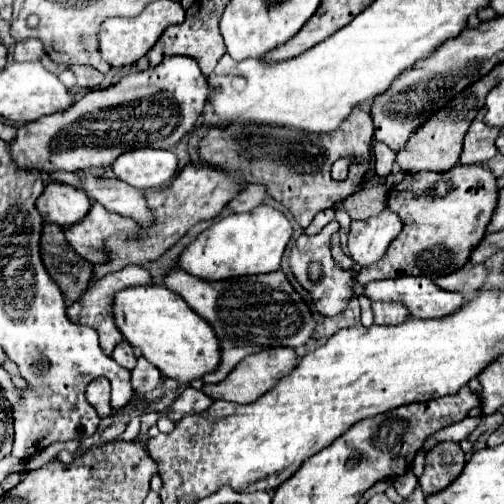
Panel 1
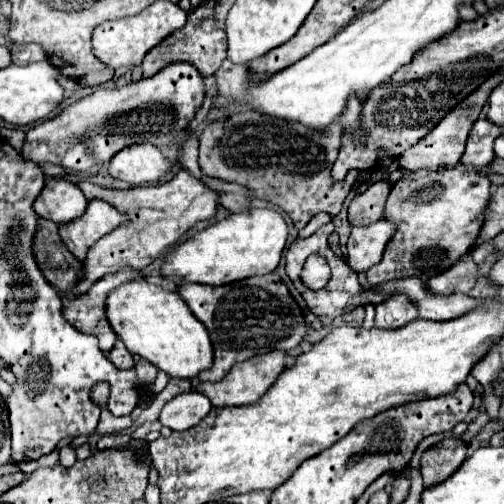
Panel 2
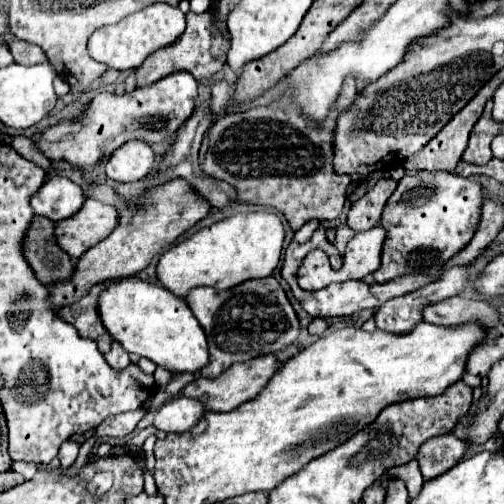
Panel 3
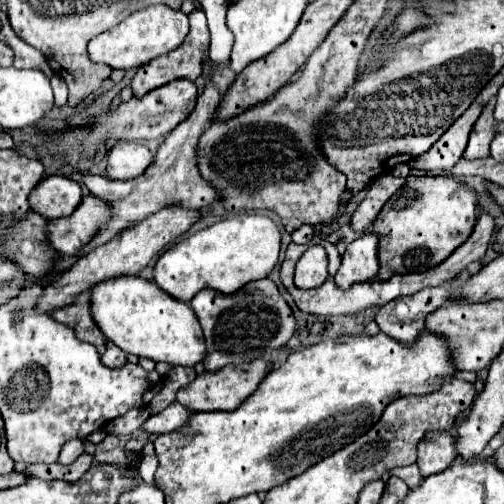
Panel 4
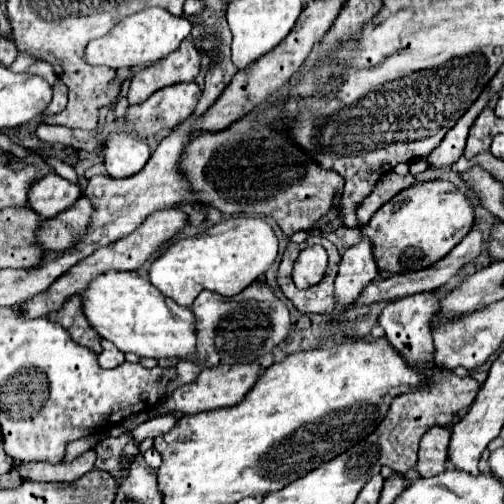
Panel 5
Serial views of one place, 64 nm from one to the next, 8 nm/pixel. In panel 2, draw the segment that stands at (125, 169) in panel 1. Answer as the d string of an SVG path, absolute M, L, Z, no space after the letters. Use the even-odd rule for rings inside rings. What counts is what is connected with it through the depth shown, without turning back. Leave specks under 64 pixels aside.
M132 144L130 148L122 148L122 152L110 160L108 174L116 180L128 182L130 186L142 186L158 184L170 168L172 162L168 162L156 146Z

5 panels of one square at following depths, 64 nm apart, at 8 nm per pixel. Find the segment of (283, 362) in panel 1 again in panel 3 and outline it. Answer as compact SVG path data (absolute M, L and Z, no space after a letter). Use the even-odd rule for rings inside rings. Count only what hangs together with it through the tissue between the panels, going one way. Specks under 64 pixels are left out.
M268 354L268 356L258 356L258 358L252 358L248 362L242 362L242 364L232 364L228 370L224 370L220 376L216 378L196 378L192 384L184 386L182 388L182 396L186 398L194 398L194 400L200 400L204 404L206 410L216 410L216 412L230 412L234 408L238 408L240 404L244 404L246 400L252 400L266 384L268 380L272 378L272 374L278 370L278 360L276 356Z

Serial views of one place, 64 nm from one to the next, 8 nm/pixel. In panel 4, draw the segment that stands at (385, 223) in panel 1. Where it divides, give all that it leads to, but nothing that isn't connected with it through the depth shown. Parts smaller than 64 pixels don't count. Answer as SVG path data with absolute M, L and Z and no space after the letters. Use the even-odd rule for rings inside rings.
M364 234L362 238L348 244L342 266L336 272L334 280L342 290L348 290L352 284L368 282L378 274L378 256L376 256L376 236Z

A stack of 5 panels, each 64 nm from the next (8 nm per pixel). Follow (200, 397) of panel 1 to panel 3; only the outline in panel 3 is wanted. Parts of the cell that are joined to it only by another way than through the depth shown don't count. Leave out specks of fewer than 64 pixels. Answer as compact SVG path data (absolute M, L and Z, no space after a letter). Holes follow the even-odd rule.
M180 396L156 412L152 426L162 432L184 432L196 426L196 420L200 420L202 414L204 406L200 400Z

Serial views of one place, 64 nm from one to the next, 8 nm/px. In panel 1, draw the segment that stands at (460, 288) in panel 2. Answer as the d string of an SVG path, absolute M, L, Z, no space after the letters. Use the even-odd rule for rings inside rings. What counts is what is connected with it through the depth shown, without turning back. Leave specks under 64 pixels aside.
M464 264L460 270L434 280L438 288L444 288L448 292L460 292L468 298L472 298L484 282L486 282L486 266L482 264Z

